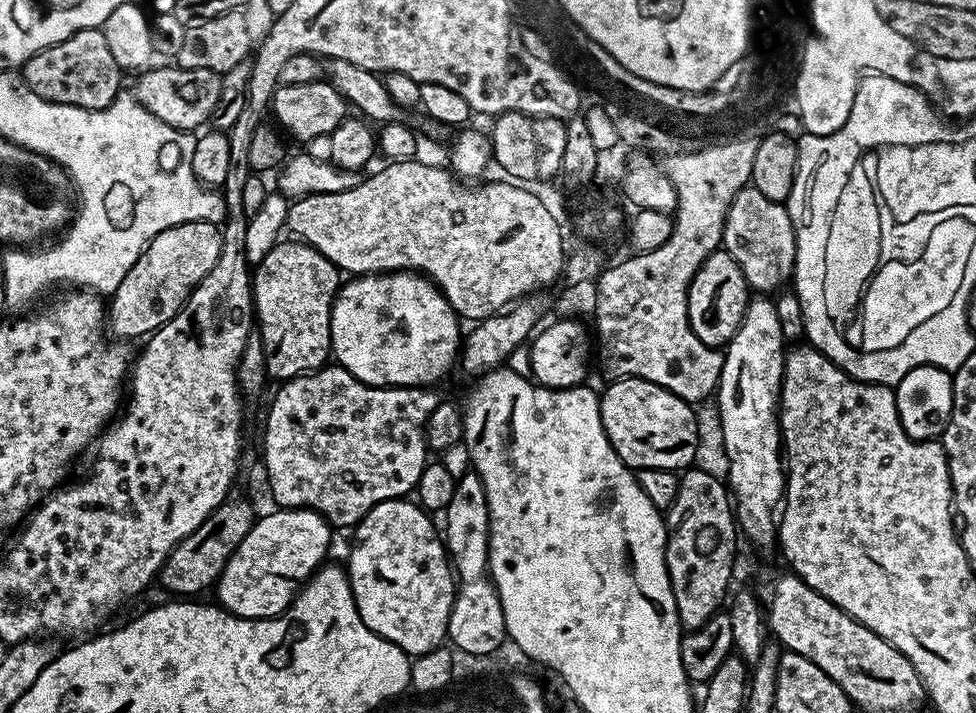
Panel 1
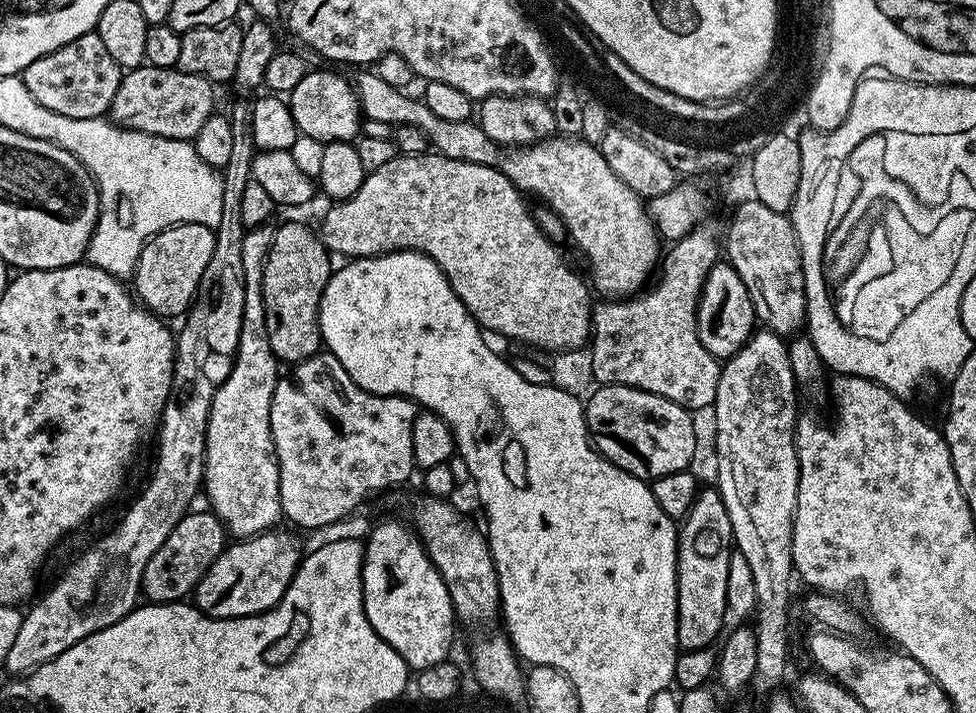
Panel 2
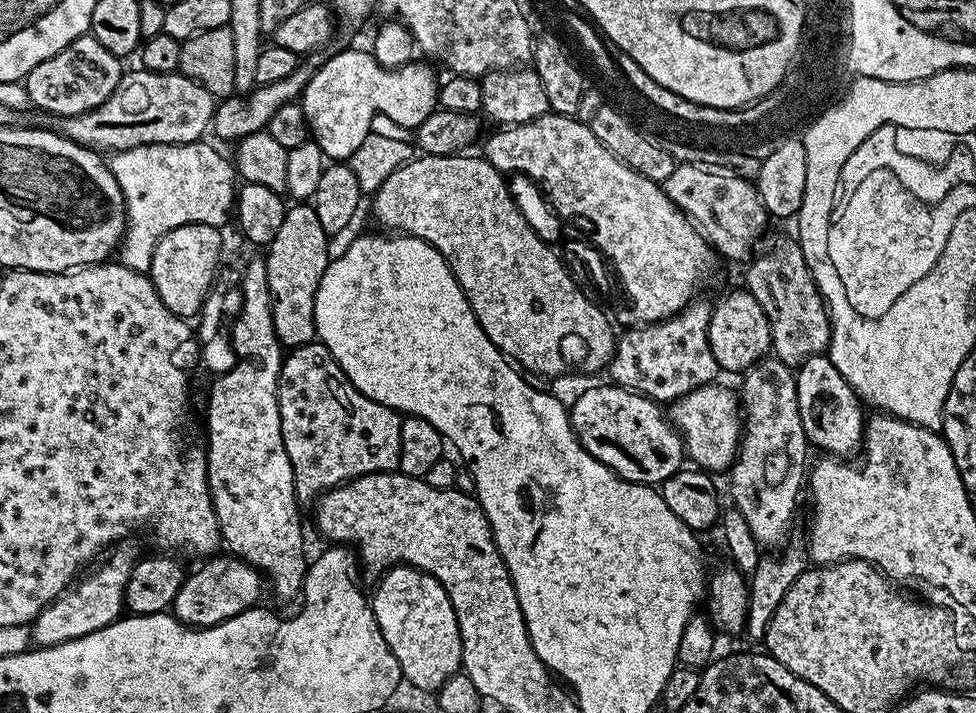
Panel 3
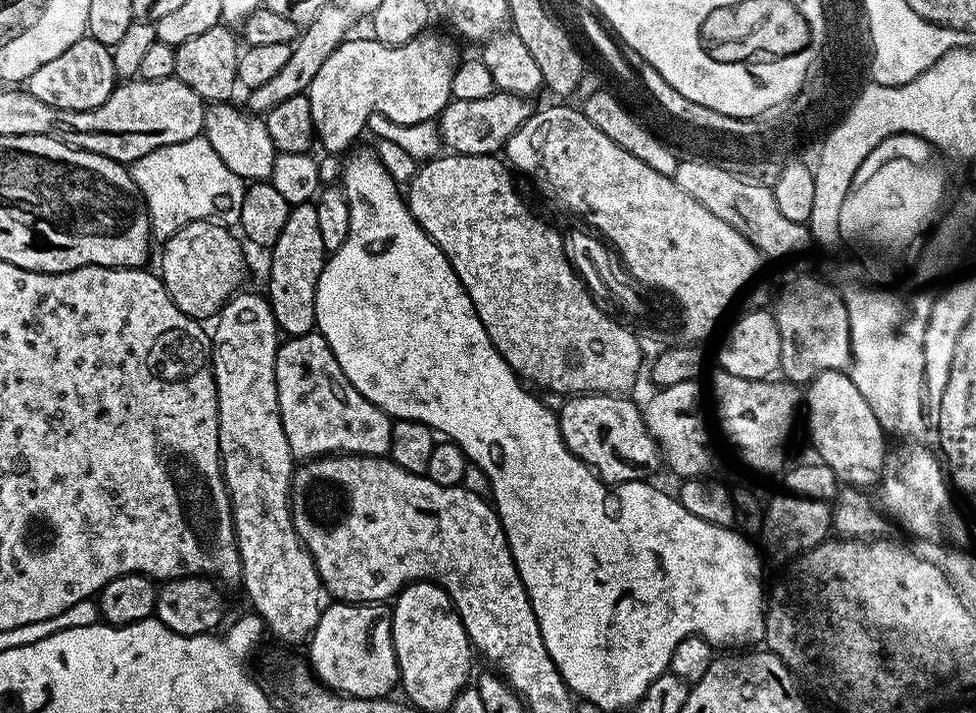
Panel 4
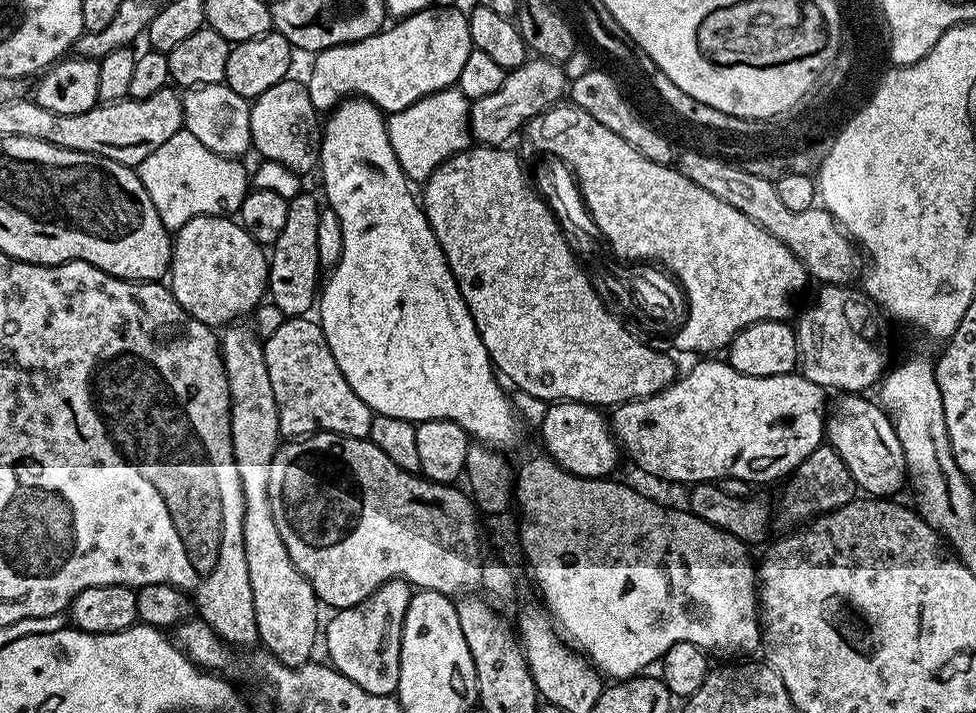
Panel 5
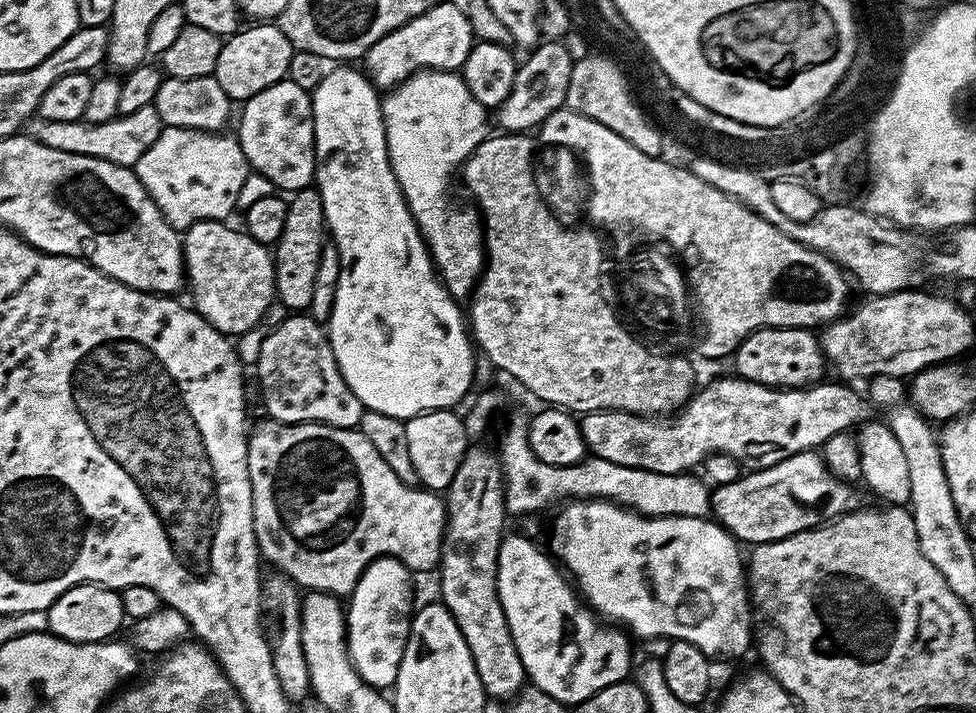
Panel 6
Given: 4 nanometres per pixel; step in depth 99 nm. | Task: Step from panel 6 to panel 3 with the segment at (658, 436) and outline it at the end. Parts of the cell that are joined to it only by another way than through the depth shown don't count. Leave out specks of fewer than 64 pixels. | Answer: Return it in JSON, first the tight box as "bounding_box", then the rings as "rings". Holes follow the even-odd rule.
{"bounding_box":[669,382,742,474],"rings":[[[713,382],[700,386],[694,391],[671,403],[669,419],[680,432],[685,443],[685,453],[693,465],[712,474],[727,471],[737,456],[742,435],[742,416],[737,393]]]}

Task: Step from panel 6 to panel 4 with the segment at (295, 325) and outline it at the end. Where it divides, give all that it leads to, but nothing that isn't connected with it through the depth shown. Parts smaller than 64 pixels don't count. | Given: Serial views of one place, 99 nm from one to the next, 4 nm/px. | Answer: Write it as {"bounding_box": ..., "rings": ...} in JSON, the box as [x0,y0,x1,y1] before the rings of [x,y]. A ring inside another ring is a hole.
{"bounding_box":[276,331,393,461],"rings":[[[319,331],[289,336],[277,347],[276,389],[282,430],[286,430],[286,442],[290,442],[293,457],[306,461],[333,454],[388,456],[393,417],[374,406],[374,402],[370,402],[348,381],[346,374],[342,374],[342,366],[338,366],[338,358],[334,358],[326,338],[320,335]]]}

